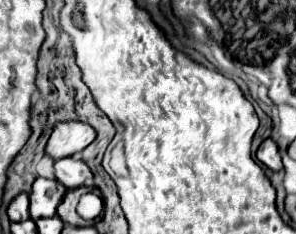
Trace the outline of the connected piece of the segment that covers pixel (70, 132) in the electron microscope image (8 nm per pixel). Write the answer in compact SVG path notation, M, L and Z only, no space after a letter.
M61 121L53 127L45 153L53 159L63 159L83 151L95 139L95 131L83 121Z

